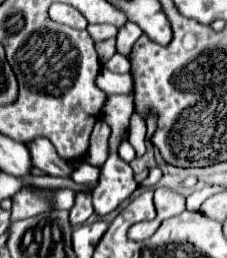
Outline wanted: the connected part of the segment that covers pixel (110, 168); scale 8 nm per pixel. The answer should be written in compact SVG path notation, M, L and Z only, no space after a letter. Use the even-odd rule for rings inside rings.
M119 137L109 139L109 157L101 169L99 183L93 189L93 207L97 215L109 215L137 189L133 169L117 155L119 143Z

